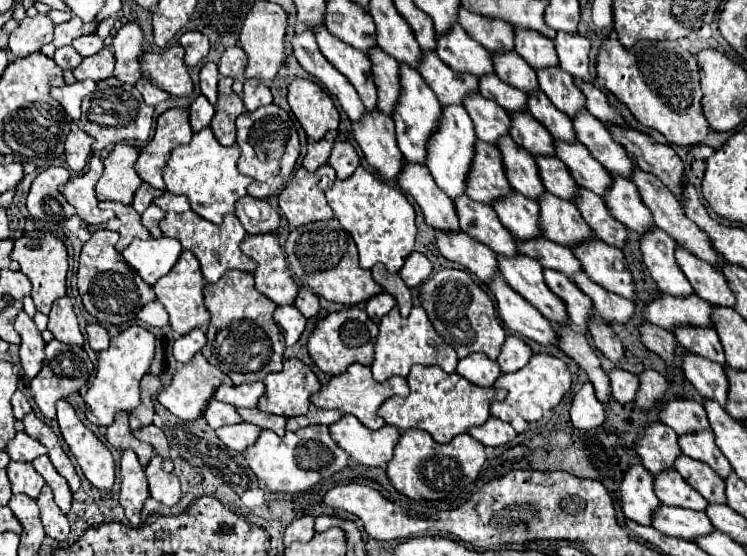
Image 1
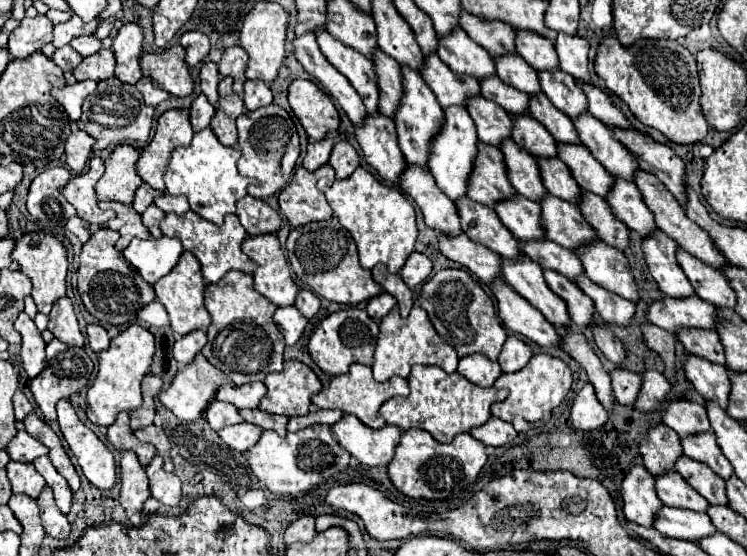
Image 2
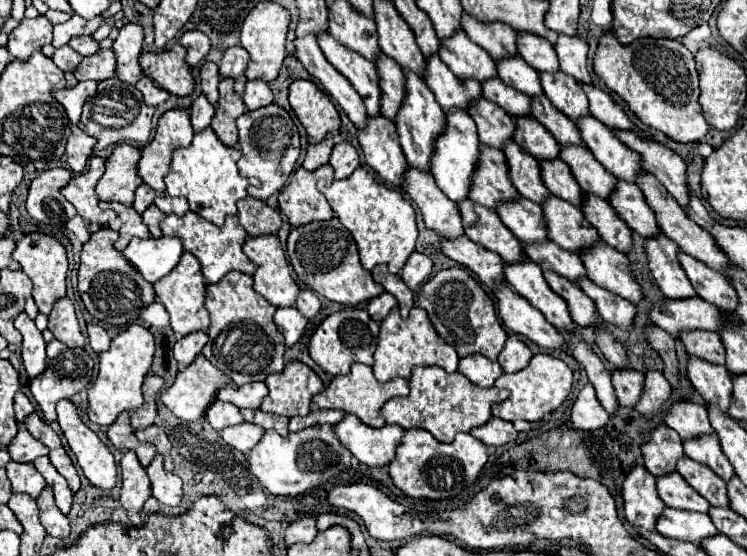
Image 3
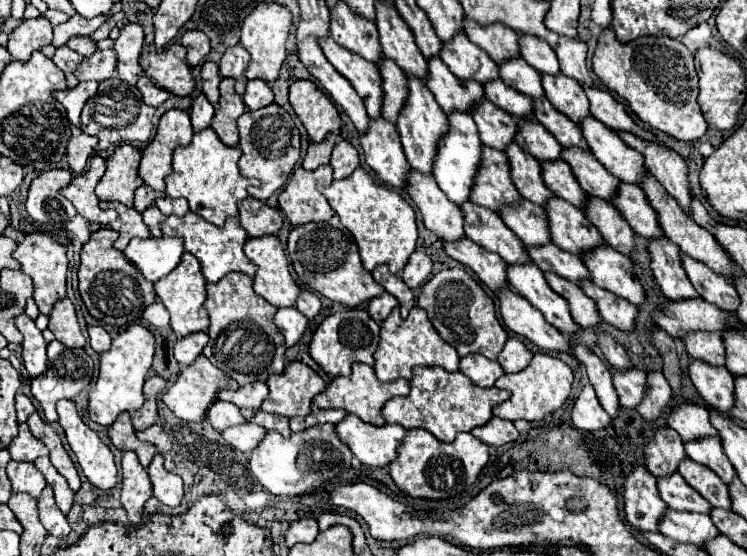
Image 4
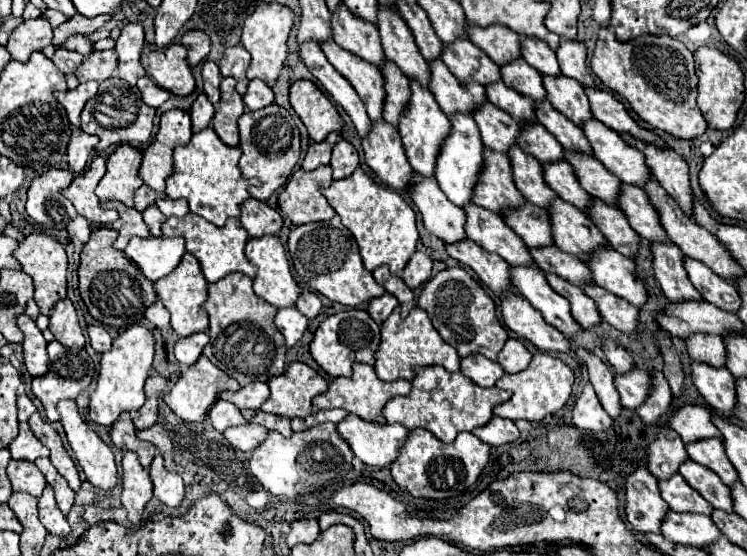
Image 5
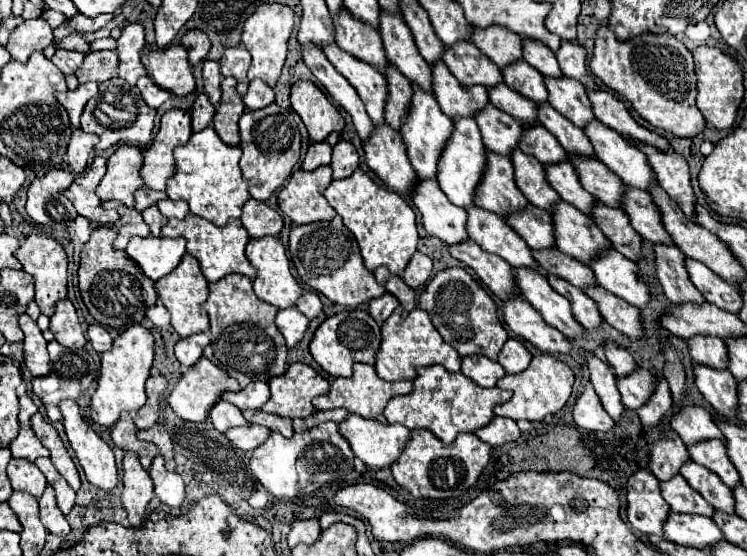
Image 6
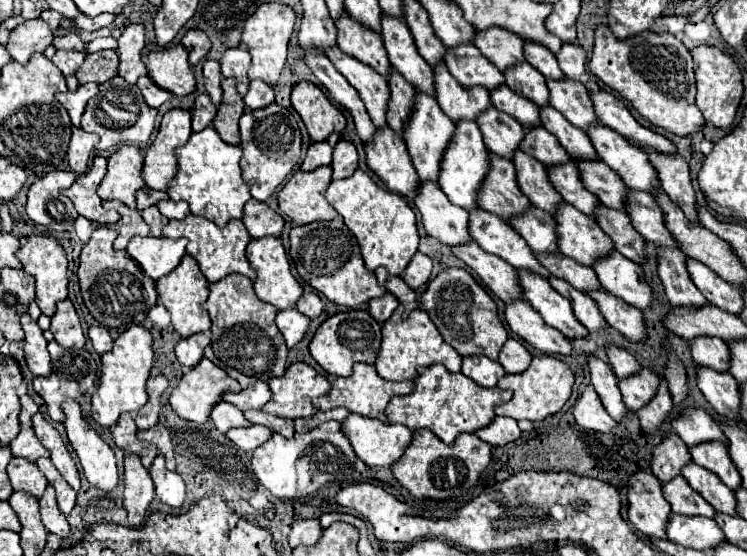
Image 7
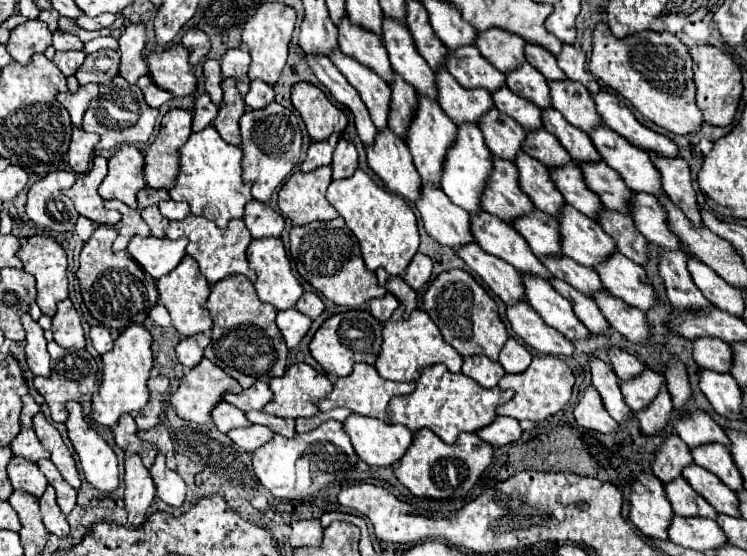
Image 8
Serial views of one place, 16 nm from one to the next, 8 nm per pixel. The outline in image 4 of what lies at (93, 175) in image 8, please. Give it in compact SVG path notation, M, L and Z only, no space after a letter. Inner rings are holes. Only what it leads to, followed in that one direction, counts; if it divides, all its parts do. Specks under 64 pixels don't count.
M94 156L88 170L74 176L70 186L62 190L62 194L74 204L78 214L98 226L108 226L110 222L118 218L114 210L102 210L100 200L94 194L94 188L100 182L100 178L104 176L104 172L106 172L106 160L100 156Z

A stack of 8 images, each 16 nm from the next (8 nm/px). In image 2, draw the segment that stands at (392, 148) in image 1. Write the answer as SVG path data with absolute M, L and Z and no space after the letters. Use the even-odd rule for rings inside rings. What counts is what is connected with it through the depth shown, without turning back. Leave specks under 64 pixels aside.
M382 114L366 116L364 126L356 128L356 140L366 162L380 174L380 178L398 186L408 164L400 152L394 122Z

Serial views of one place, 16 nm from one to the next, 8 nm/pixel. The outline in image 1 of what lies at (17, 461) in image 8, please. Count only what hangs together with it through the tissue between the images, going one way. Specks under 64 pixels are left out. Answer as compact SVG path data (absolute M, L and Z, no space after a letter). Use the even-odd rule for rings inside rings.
M10 462L8 464L8 478L12 482L14 494L26 494L30 498L36 498L46 484L44 478L36 472L36 468L30 462Z

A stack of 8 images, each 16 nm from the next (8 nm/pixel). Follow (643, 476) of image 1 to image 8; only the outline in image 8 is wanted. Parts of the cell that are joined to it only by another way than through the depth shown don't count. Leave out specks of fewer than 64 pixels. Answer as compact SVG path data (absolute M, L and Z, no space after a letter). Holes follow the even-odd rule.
M640 474L632 480L630 520L648 538L668 540L672 504L664 498L664 484L654 474Z

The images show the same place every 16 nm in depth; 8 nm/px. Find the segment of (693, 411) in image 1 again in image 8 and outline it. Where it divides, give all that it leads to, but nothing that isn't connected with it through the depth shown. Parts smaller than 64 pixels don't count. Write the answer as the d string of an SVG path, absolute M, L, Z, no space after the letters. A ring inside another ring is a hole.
M698 410L692 412L688 418L682 418L674 424L678 436L690 446L690 448L698 448L704 444L722 444L726 448L730 448L730 438L724 432L724 428L720 428L706 412Z

